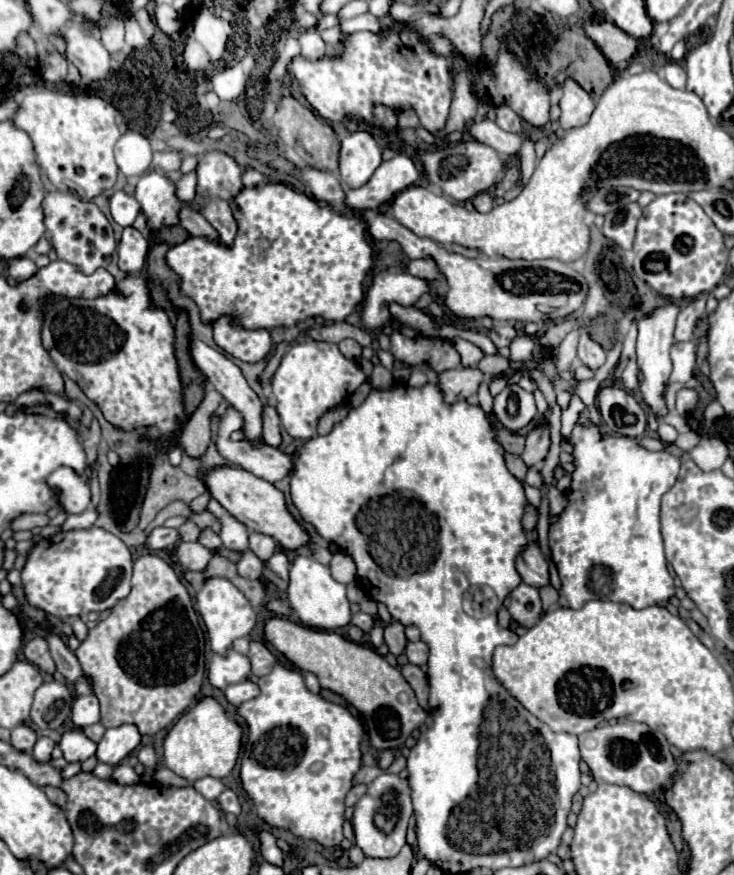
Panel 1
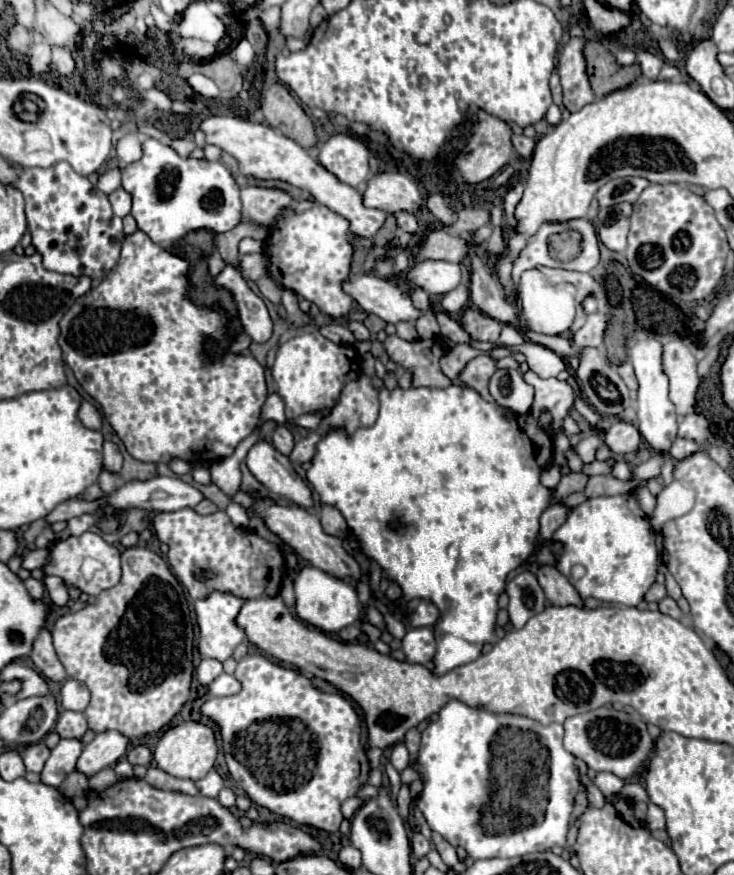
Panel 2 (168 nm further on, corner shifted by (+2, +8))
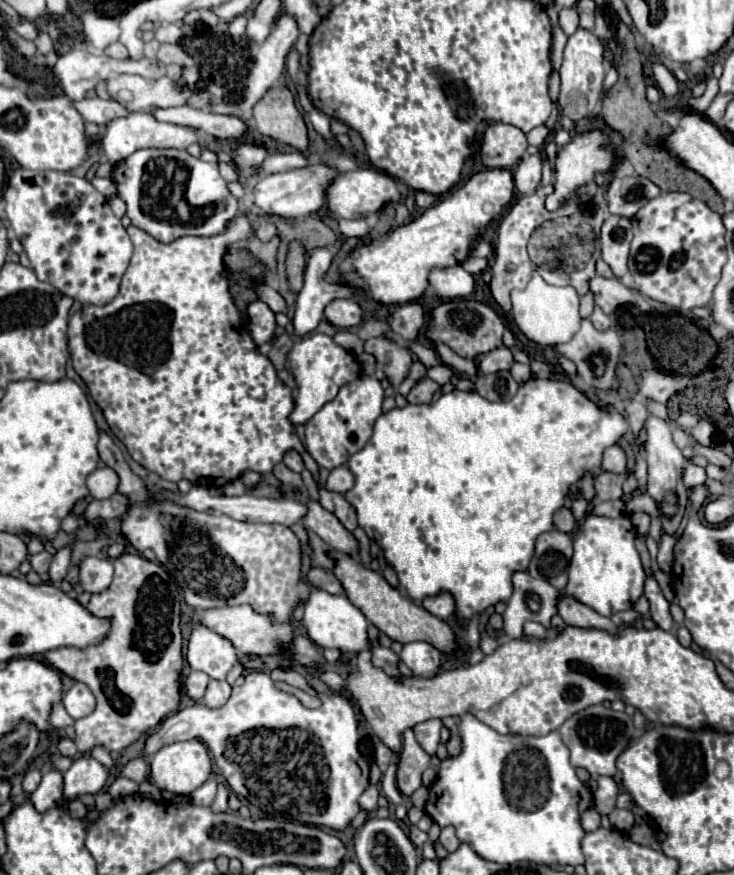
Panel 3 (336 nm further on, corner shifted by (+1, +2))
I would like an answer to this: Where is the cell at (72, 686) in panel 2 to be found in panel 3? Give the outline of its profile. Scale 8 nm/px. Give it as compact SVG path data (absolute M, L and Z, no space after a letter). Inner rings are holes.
M75 683L65 695L63 695L63 705L67 709L67 713L73 719L81 719L85 715L89 715L95 709L95 697L89 691L87 685L83 683Z

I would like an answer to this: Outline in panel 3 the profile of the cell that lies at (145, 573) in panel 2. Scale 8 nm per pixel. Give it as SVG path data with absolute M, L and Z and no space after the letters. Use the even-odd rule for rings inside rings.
M123 553L113 561L115 577L113 583L97 593L91 595L87 611L95 617L109 619L109 633L97 645L89 645L85 649L77 647L59 647L47 651L43 657L45 661L61 671L63 675L85 683L95 699L97 705L93 713L75 721L75 743L81 753L87 753L91 747L101 745L107 751L119 751L135 743L143 737L149 729L157 729L161 721L173 715L181 703L181 669L183 669L183 633L181 633L181 591L177 583L169 577L163 565L153 563L141 555Z

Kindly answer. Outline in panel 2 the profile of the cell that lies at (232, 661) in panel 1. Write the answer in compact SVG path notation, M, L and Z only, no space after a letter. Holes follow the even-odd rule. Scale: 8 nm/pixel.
M202 659L200 665L196 667L196 677L200 681L200 685L210 685L210 681L214 681L214 677L218 677L222 673L222 663L214 661L214 659Z

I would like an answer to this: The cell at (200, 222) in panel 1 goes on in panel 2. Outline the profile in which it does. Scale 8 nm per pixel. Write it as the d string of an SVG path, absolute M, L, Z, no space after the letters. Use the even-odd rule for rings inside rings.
M238 225L236 229L232 229L230 233L218 233L216 235L216 251L220 253L220 257L236 267L240 271L240 259L238 259L238 241L244 237L244 235L256 235L258 231L264 231L264 227L248 227L248 225Z

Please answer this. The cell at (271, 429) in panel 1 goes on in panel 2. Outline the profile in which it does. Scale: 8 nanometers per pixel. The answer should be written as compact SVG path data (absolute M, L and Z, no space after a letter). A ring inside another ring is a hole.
M276 425L274 433L272 433L272 443L274 447L282 453L282 455L290 455L290 451L294 449L294 437L290 433L290 429L286 429L284 425Z

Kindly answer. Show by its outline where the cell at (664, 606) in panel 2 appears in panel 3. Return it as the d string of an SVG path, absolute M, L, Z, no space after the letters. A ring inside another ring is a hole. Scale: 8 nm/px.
M647 577L647 581L645 581L645 595L651 603L651 617L657 623L657 627L661 627L665 631L673 629L673 617L669 611L669 601L663 597L657 581L651 577Z

